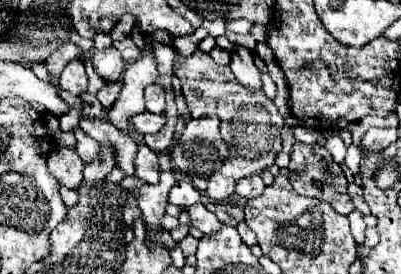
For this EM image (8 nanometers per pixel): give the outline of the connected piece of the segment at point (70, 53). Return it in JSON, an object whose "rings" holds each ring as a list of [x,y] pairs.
{"rings":[[[63,44],[63,46],[59,46],[49,58],[47,58],[47,70],[55,76],[55,80],[53,80],[53,84],[57,84],[57,76],[59,76],[59,72],[65,68],[65,64],[69,62],[69,60],[73,60],[73,58],[88,58],[90,54],[93,52],[90,50],[81,50],[79,46],[75,46],[75,44]]]}

